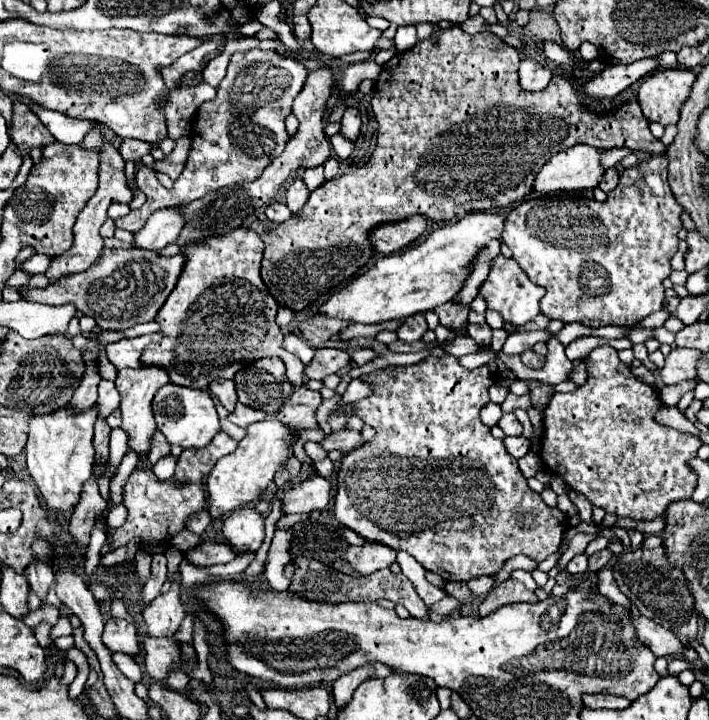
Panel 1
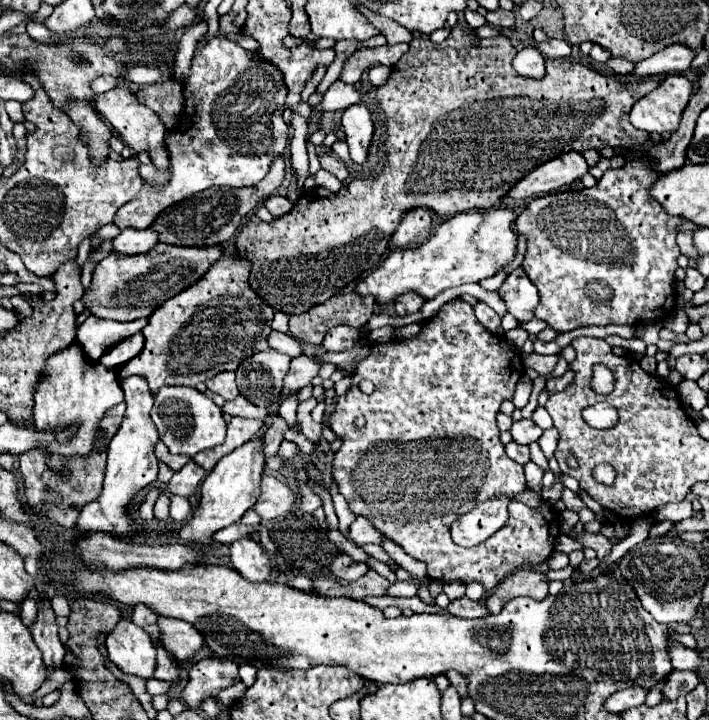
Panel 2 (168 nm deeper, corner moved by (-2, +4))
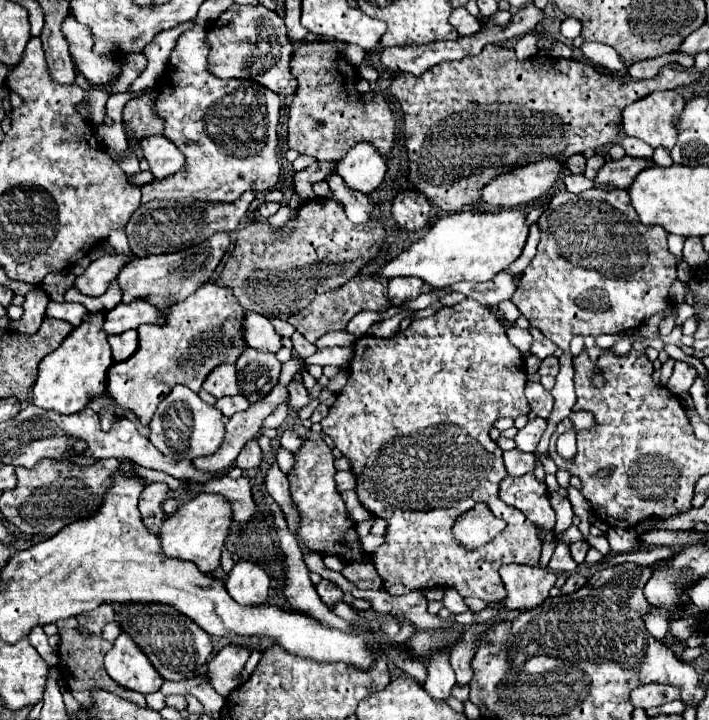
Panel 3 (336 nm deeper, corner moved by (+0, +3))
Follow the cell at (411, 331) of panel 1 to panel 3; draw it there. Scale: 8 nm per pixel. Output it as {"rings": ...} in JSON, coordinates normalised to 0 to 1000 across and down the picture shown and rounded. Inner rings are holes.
{"rings":[[[556,386],[556,389],[550,389],[550,397],[547,397],[550,422],[561,425],[573,414],[587,414],[592,408],[595,394],[598,392],[590,389],[590,386]]]}

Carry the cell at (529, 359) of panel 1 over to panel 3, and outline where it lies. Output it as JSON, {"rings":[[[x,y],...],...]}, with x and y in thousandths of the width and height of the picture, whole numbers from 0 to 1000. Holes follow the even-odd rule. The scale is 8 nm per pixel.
{"rings":[[[776,494],[776,497],[767,497],[764,500],[764,506],[762,506],[762,522],[770,522],[770,519],[776,519],[776,522],[784,522],[787,519],[787,497],[781,497],[781,494]]]}

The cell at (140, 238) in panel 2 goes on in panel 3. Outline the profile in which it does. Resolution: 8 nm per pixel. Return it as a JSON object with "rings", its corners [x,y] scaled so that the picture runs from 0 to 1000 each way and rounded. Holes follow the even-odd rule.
{"rings":[[[155,353],[144,356],[144,361],[130,364],[116,383],[104,389],[104,400],[113,403],[121,411],[144,411],[161,383],[166,383],[172,372],[172,356],[169,353]]]}

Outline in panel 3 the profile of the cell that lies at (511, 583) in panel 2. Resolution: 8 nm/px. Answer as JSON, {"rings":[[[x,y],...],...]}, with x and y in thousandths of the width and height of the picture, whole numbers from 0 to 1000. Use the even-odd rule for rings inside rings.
{"rings":[[[708,786],[705,803],[714,814],[714,847],[750,847],[762,842],[776,817],[784,811],[784,797],[764,786]]]}

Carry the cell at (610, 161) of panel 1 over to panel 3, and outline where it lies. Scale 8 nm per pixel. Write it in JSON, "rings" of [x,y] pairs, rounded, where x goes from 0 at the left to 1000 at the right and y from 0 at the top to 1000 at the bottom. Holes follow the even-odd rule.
{"rings":[[[810,214],[810,217],[804,217],[804,219],[795,225],[795,231],[798,231],[807,242],[824,242],[827,219],[824,219],[821,214]]]}

